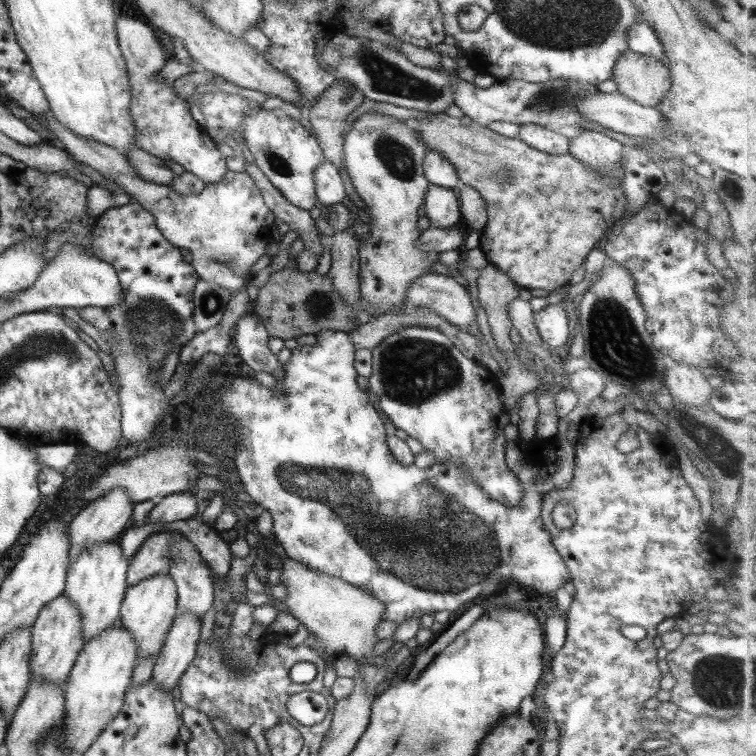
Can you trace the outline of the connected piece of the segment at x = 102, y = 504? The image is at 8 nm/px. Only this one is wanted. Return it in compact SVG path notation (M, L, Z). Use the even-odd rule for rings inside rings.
M111 488L109 492L105 492L103 496L97 496L95 500L91 500L89 504L85 504L78 514L75 514L69 526L67 526L67 538L69 538L70 556L73 558L77 553L81 552L81 548L89 548L93 544L101 544L101 542L109 542L116 540L125 530L125 524L131 519L133 503L131 503L123 488Z

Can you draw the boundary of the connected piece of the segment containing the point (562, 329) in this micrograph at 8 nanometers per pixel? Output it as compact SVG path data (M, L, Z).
M563 303L547 304L541 310L533 313L533 323L535 329L541 337L543 343L547 343L549 347L561 346L565 344L572 336L567 330L567 313Z

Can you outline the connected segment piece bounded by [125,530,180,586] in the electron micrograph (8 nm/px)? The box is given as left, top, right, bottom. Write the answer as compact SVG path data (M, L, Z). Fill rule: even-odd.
M160 531L151 533L142 542L138 550L128 560L125 583L131 586L140 580L167 574L169 572L169 542L173 536L179 536L179 531Z

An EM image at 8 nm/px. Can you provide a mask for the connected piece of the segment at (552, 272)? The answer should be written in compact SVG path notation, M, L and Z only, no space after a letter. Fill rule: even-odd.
M444 114L417 119L413 130L427 151L441 152L455 168L459 184L477 190L484 200L487 222L480 231L477 247L489 265L504 272L520 288L551 292L568 284L571 272L585 262L587 253L597 247L603 234L625 214L625 196L619 178L617 183L603 185L589 166L575 160L569 152L555 156L545 154L519 138L505 138L473 121L463 125Z

